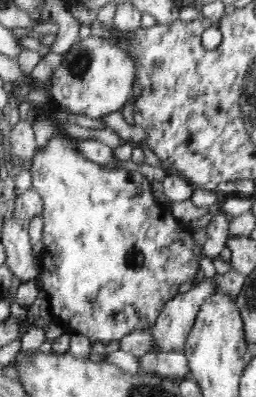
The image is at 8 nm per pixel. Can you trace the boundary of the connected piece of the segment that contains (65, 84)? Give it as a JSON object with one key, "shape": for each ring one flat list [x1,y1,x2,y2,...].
{"shape":[[90,34,87,38,78,39,71,49,64,53,60,66,52,74,50,96,68,111,83,114,92,119,116,110,133,94,133,82,136,81,136,62,132,55,112,39]]}

